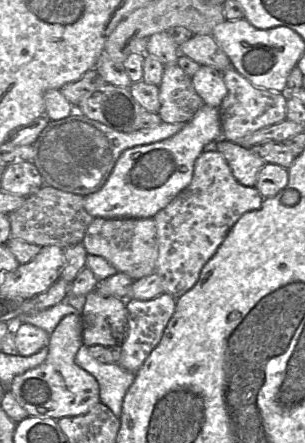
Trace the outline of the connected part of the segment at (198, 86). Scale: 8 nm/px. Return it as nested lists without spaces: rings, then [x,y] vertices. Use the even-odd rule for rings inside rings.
[[[200,66],[191,77],[193,87],[203,102],[219,108],[227,94],[223,73],[211,66]]]

